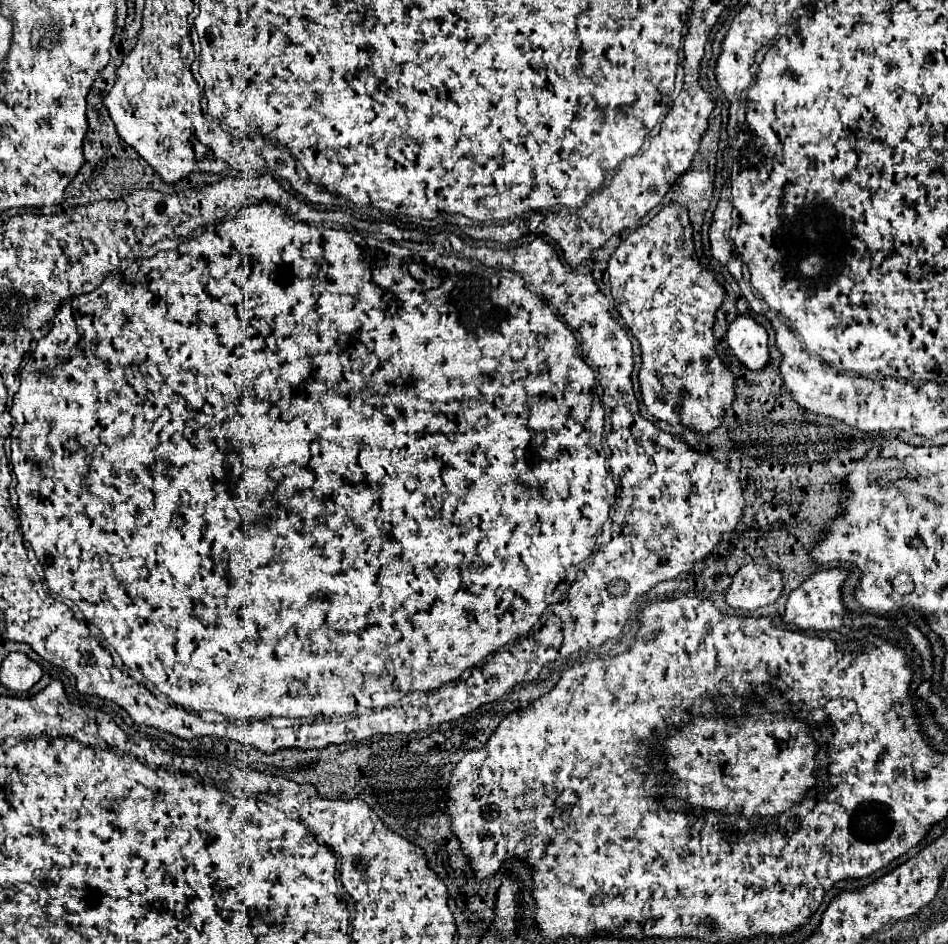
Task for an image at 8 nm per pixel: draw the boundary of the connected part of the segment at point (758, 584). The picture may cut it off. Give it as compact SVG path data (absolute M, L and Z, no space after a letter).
M745 564L733 578L727 592L727 604L739 610L755 610L773 604L783 590L779 570L763 564Z

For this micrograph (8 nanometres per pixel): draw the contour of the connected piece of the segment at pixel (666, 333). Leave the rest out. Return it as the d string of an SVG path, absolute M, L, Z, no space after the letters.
M669 204L645 226L629 234L609 258L607 272L615 308L625 320L631 334L641 344L643 362L639 380L647 414L655 416L657 420L667 420L673 426L681 424L685 428L691 428L699 436L707 436L721 424L725 410L735 400L735 376L717 354L713 336L715 314L723 304L723 290L717 280L699 264L687 208Z

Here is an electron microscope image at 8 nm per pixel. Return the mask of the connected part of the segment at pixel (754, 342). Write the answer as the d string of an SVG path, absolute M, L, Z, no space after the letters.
M739 316L729 326L725 340L733 354L749 370L763 370L771 360L767 330L749 316Z

